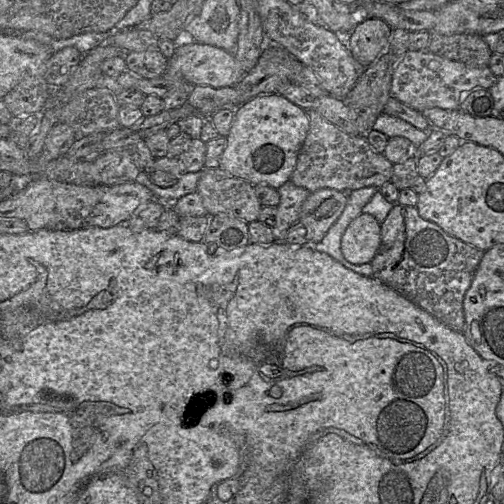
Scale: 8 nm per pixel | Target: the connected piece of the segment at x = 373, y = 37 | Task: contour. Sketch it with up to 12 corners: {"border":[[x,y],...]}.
{"border":[[360,18],[350,51],[363,67],[387,45],[392,28],[382,19]]}

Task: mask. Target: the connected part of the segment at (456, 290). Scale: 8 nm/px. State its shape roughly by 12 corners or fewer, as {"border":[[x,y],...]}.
{"border":[[395,203],[372,278],[463,332],[484,251]]}

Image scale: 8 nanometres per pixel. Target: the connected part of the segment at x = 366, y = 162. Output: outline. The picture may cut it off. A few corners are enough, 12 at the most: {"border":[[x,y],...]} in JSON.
{"border":[[316,110],[290,177],[310,193],[390,181],[393,164],[366,136]]}

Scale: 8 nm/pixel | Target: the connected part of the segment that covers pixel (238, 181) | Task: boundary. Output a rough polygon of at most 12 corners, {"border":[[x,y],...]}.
{"border":[[219,167],[202,169],[196,192],[208,216],[246,223],[262,205],[253,185]]}

